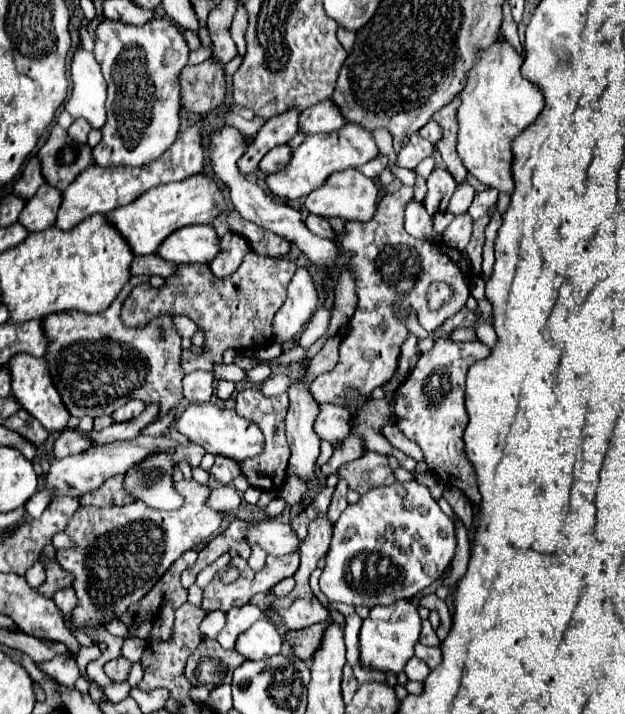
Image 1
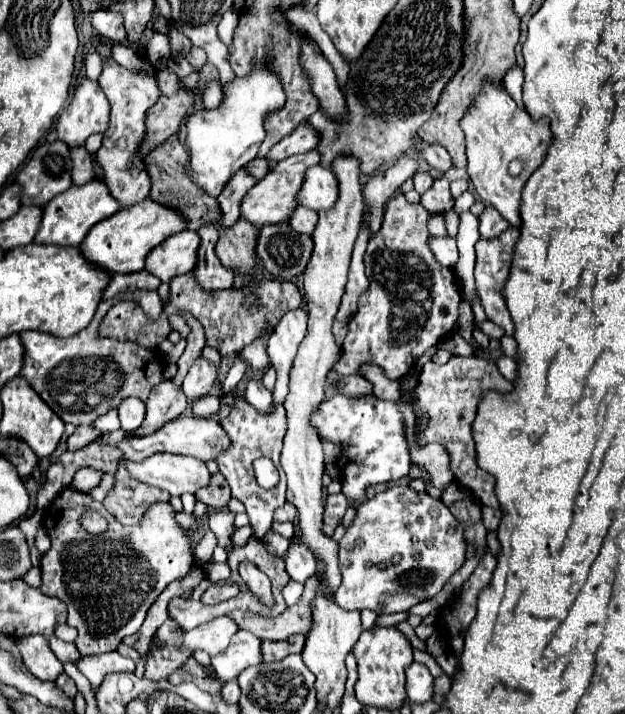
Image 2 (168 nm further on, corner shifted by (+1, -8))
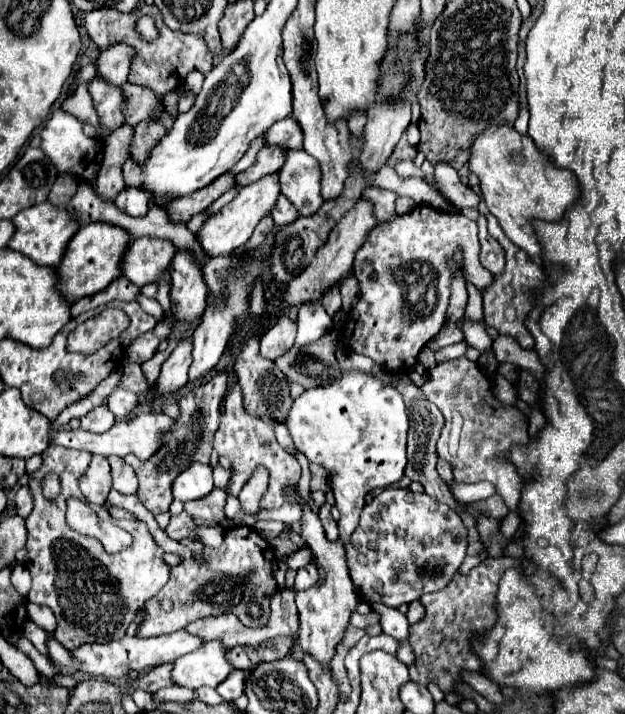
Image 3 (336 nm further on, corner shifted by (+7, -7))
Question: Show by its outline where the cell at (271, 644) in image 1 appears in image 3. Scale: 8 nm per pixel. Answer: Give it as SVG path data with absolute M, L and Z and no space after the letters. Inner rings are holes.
M211 640L197 652L181 656L175 662L171 676L179 686L191 690L197 690L199 686L217 688L217 684L221 684L221 680L233 672L231 662L227 660L227 652L229 650L221 644L221 640Z

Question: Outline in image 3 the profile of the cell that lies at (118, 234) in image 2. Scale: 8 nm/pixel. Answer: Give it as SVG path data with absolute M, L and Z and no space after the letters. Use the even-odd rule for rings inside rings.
M91 222L87 226L81 226L77 230L77 236L73 236L71 246L65 250L65 260L57 268L59 274L59 290L69 298L77 300L81 296L97 294L99 290L107 288L109 282L121 276L121 262L125 256L125 250L131 242L129 232L123 228L109 224L109 222Z

